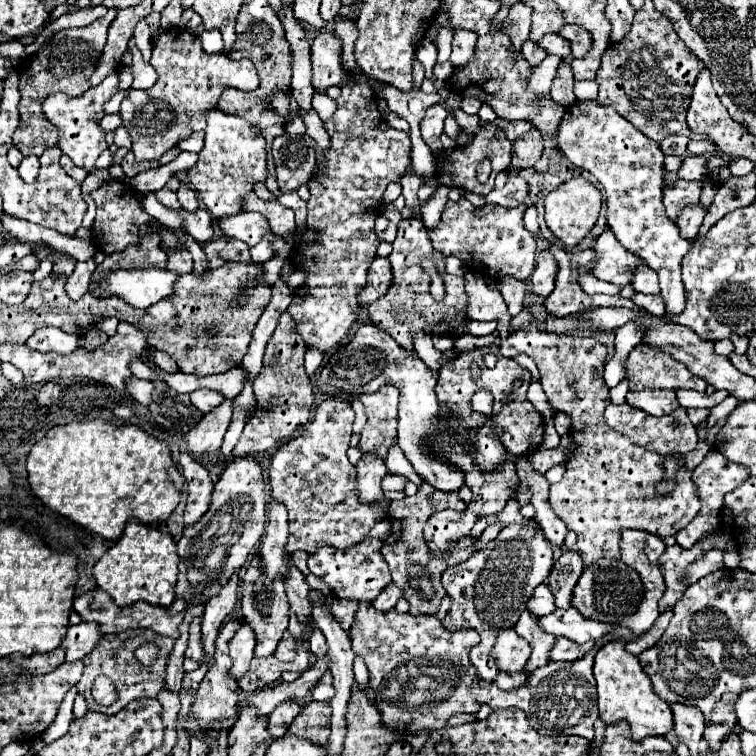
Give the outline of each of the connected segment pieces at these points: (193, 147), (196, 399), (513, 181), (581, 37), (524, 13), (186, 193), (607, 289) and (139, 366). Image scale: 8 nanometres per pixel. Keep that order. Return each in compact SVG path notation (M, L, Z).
M194 132L188 140L182 140L182 142L178 144L178 148L180 148L180 150L196 152L196 154L202 150L202 146L204 146L204 132Z
M196 390L196 392L190 394L190 400L192 400L192 404L194 404L198 410L202 410L204 414L208 414L208 412L212 412L216 406L220 406L226 398L224 398L224 394L216 392L216 390Z
M514 176L508 178L506 186L502 190L492 190L492 194L486 196L478 196L466 191L466 198L473 206L479 207L484 203L498 204L498 206L506 206L506 208L514 208L520 202L524 202L524 198L529 195L528 184L524 178Z
M566 24L560 32L570 42L570 48L572 48L572 56L574 58L582 58L590 50L592 42L590 42L590 34L586 34L586 30L576 30L576 26Z
M518 2L518 4L514 4L510 8L508 18L502 22L502 30L508 32L508 36L512 38L512 44L516 48L516 54L520 54L520 46L528 38L530 16L532 16L532 8L530 6L524 6L522 2Z
M180 186L180 190L178 190L178 200L180 200L180 204L182 204L182 208L186 210L186 212L194 212L196 208L198 208L198 200L196 200L196 194L194 194L194 190L190 190L188 186Z
M588 272L580 274L578 284L580 284L580 288L582 288L586 294L617 295L621 291L620 287L614 286L614 284L608 284L608 282L602 282L602 280L594 278L594 276L588 274Z
M136 358L130 362L130 370L132 370L134 376L144 378L144 380L154 380L154 376L156 376L154 370L150 370L142 360L136 360Z

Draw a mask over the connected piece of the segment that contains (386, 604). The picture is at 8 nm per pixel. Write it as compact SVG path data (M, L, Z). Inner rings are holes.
M390 584L382 594L378 596L373 602L372 605L376 606L378 612L388 612L396 606L396 602L402 598L402 590L396 588L394 584Z

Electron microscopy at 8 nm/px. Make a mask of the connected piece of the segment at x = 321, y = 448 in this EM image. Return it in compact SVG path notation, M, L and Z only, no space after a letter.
M324 400L314 420L300 438L294 438L278 448L270 462L270 486L276 502L284 504L290 520L288 552L312 550L320 546L334 546L348 550L360 542L368 530L386 518L388 502L362 504L356 494L356 468L350 464L346 450L352 436L354 410L346 400Z

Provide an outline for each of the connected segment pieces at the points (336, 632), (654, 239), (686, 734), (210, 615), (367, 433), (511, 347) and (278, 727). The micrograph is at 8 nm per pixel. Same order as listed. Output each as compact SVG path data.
M314 604L314 624L322 630L326 642L328 642L328 668L334 676L334 688L336 688L336 696L332 698L330 706L332 706L332 734L328 738L328 754L342 754L342 744L344 744L344 736L346 736L346 706L350 700L350 690L354 684L354 672L352 672L352 662L354 662L354 652L350 648L350 638L348 634L344 634L344 630L340 630L340 624L336 622L336 618L330 614L328 604Z
M576 100L568 106L566 116L558 128L558 148L564 156L578 168L588 170L602 184L606 194L608 210L606 218L610 222L610 230L616 234L620 244L636 254L646 266L650 266L660 278L660 294L666 300L666 314L680 314L684 310L684 286L680 280L680 262L684 254L692 248L690 240L680 238L676 224L666 216L662 206L662 186L664 186L664 154L656 142L646 138L636 126L632 126L626 118L622 118L612 106L602 106L596 100Z
M670 704L674 714L674 732L680 742L684 742L692 754L698 754L698 742L702 740L704 732L704 716L696 706L686 704Z
M238 570L228 578L228 582L220 588L220 592L206 602L206 610L202 616L202 644L206 652L208 666L212 666L214 656L214 640L224 624L224 620L232 614L238 602Z
M382 386L374 394L362 394L360 402L366 408L368 422L362 430L360 438L360 452L378 452L382 458L386 456L388 448L396 436L398 424L398 396L400 392L394 386Z
M530 324L530 326L524 326L524 328L518 328L518 330L510 332L510 336L508 336L508 338L500 344L500 354L502 354L504 358L514 358L514 356L518 356L518 354L532 356L532 358L534 358L534 362L538 364L538 370L540 370L540 382L542 382L542 386L544 386L544 392L546 392L546 396L548 396L550 406L552 406L552 408L556 408L556 410L566 412L566 414L572 418L570 438L572 438L574 442L578 442L578 448L576 448L576 454L572 456L572 460L566 464L566 474L564 474L564 478L562 478L560 482L556 482L556 484L552 484L552 486L550 486L550 496L548 496L548 502L550 502L550 506L552 506L554 514L556 514L560 520L564 520L566 528L568 528L568 530L572 530L572 532L576 532L576 536L578 536L578 554L580 554L580 556L582 556L582 560L584 560L584 568L586 568L586 566L590 566L592 562L600 560L600 558L620 558L620 548L618 548L618 544L620 544L620 530L622 530L622 528L636 528L636 530L644 530L644 532L650 532L650 534L656 534L656 536L664 538L664 536L674 536L678 530L682 530L682 528L684 528L684 526L686 526L686 524L688 524L688 522L690 522L690 520L698 514L698 510L700 510L700 498L698 498L696 484L692 482L692 472L690 472L690 470L686 470L686 468L684 468L684 464L682 464L682 458L684 458L684 456L678 456L678 458L680 458L680 470L678 470L678 474L676 474L676 484L678 484L678 488L674 488L670 494L660 494L660 492L656 490L656 484L664 480L664 460L666 460L666 456L662 456L662 454L652 454L652 452L648 452L646 448L642 448L642 446L634 444L630 438L626 438L626 436L618 434L616 430L608 428L608 424L606 424L606 420L604 420L604 410L606 410L606 406L610 404L610 394L608 394L608 386L606 386L606 382L602 380L604 360L606 360L606 346L604 346L604 344L596 342L594 338L584 338L584 336L548 334L548 332L540 330L540 328L536 328L536 324L534 324L534 326Z
M284 700L280 706L276 706L276 710L270 714L270 726L268 726L272 738L282 738L292 720L296 718L296 714L300 714L300 710L302 704L298 700Z

